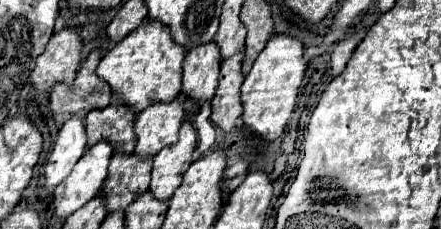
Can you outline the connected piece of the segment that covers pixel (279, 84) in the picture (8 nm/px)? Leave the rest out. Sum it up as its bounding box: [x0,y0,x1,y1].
[241,33,307,141]

